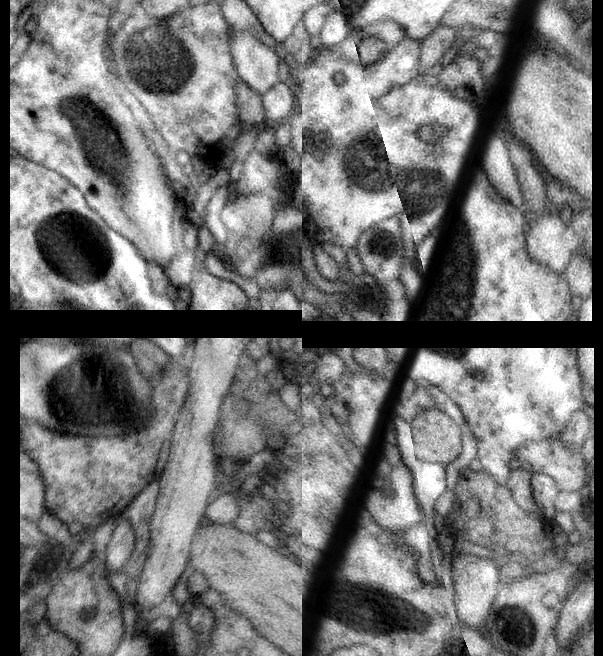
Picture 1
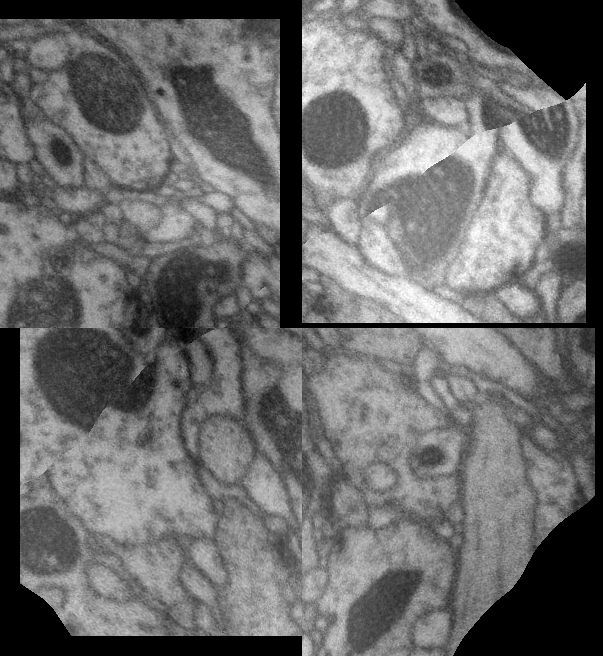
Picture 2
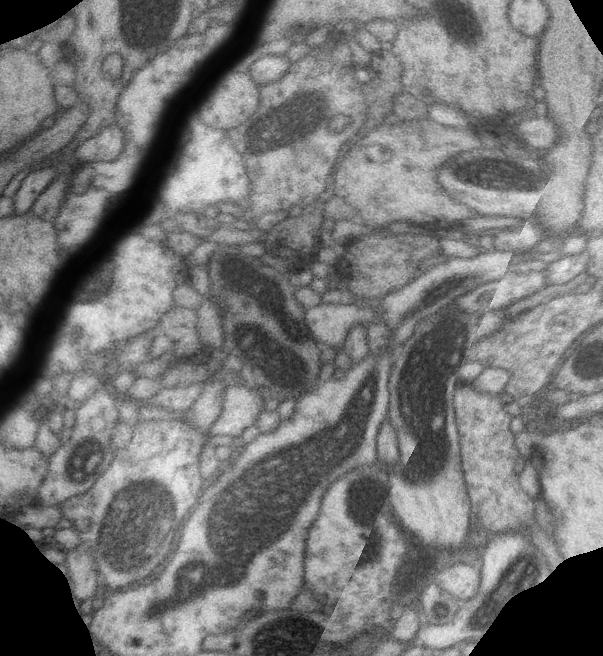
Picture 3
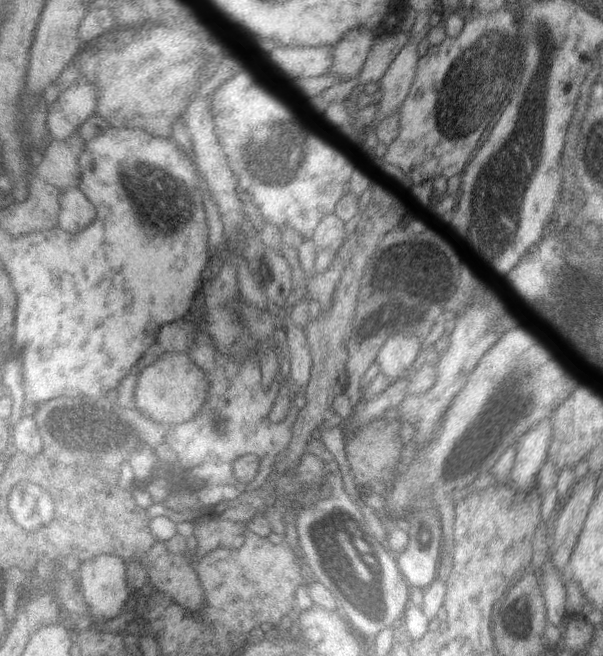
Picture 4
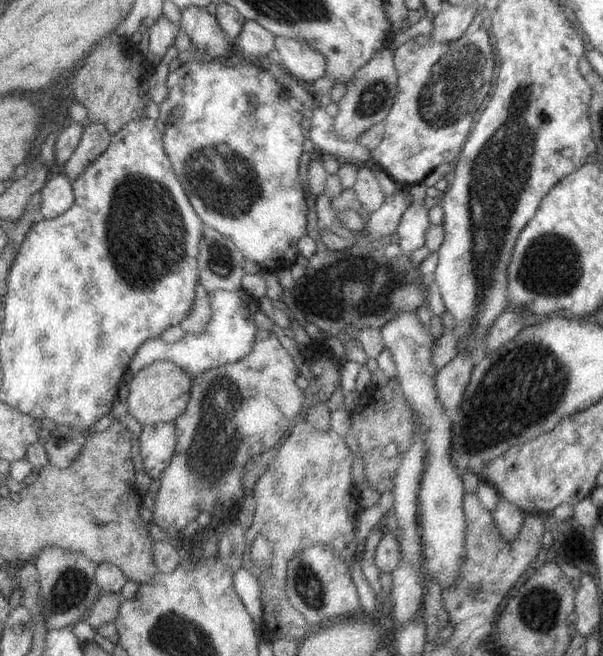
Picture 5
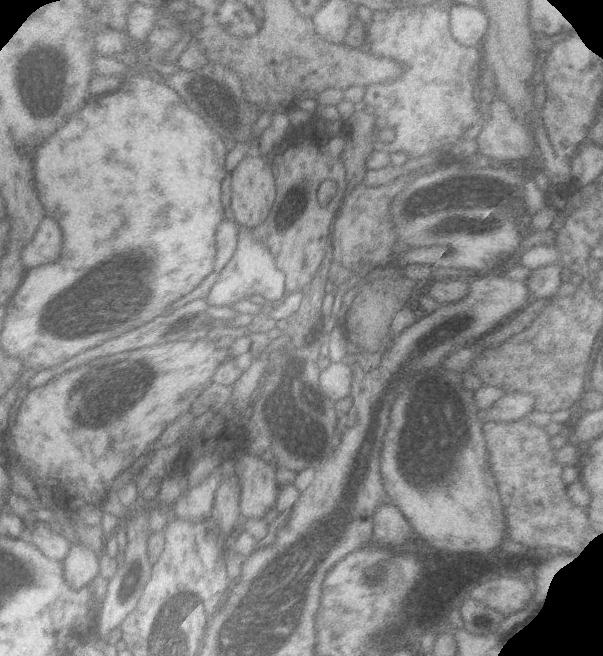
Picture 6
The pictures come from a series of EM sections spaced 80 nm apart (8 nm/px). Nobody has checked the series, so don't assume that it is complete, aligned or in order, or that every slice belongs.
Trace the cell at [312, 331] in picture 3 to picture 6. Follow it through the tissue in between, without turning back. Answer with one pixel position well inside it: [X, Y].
[337, 380]

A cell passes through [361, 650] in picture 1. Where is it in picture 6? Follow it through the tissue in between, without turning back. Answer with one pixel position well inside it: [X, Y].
[469, 26]

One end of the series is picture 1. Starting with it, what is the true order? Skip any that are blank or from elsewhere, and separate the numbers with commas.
1, 2, 5, 3, 6, 4

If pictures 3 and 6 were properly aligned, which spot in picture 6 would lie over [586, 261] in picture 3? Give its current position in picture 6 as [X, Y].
[565, 261]

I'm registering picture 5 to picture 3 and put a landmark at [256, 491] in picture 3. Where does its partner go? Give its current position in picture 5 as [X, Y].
[489, 185]

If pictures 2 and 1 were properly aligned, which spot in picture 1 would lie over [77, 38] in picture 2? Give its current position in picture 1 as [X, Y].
[127, 9]

